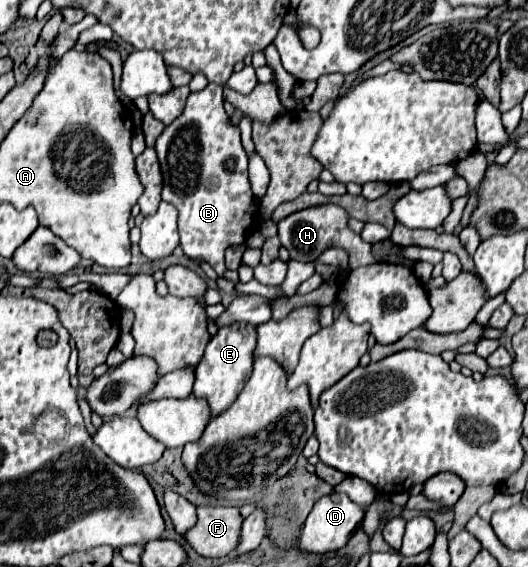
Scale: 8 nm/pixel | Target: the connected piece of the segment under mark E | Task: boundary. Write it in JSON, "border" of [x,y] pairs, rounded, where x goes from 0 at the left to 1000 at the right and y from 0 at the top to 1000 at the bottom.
{"border":[[[430,571],[419,575],[407,593],[400,593],[388,624],[369,653],[369,681],[366,691],[377,702],[392,702],[400,713],[400,734],[411,734],[422,727],[456,691],[456,684],[468,677],[479,649],[479,621],[487,610],[487,582],[475,571]]]}

